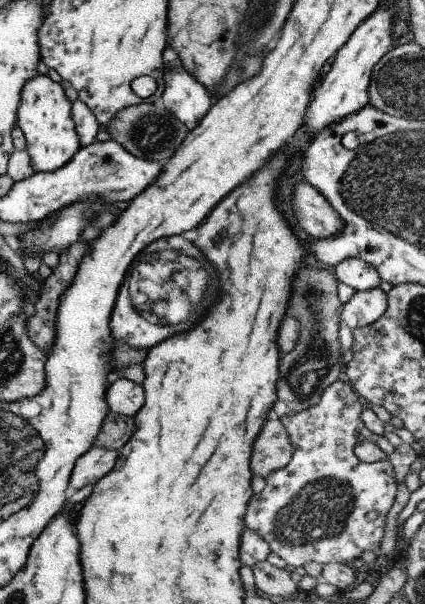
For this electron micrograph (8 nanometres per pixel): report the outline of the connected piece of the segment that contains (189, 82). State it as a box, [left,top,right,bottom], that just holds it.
[161,65,212,125]

